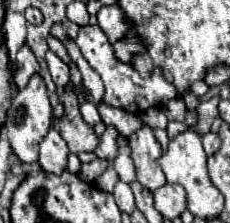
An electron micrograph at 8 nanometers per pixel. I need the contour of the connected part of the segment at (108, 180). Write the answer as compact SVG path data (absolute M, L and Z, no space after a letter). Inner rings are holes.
M108 167L98 179L96 179L96 187L100 189L100 191L106 191L106 193L112 193L112 189L114 189L114 185L116 185L116 181L118 181L118 177L116 177L116 171L112 169L112 167Z

